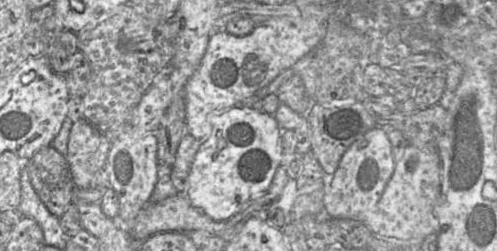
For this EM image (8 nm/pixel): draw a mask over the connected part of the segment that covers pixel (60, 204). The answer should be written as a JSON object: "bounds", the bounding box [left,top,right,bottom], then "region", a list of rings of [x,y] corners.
{"bounds":[28,146,75,218],"region":[[[47,146],[39,150],[28,161],[30,182],[41,201],[48,210],[60,218],[71,203],[74,203],[75,185],[71,177],[67,158],[54,147]]]}

